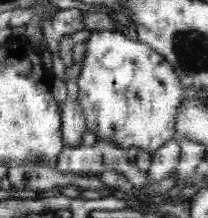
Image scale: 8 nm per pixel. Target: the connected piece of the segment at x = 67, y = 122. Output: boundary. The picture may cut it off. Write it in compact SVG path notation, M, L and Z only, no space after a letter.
M68 96L64 104L59 104L62 115L61 132L63 137L63 147L80 147L81 138L87 132L86 120L83 118L78 99Z

